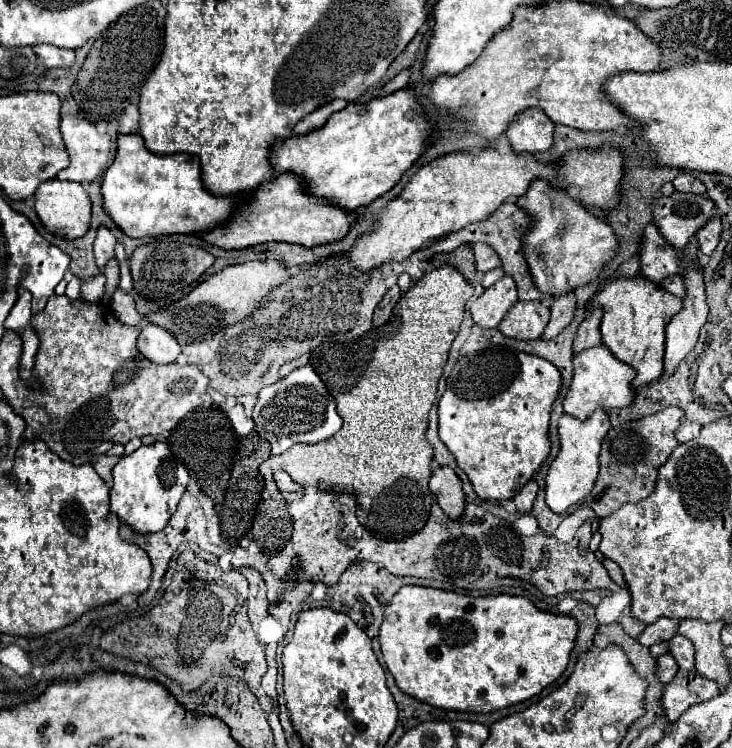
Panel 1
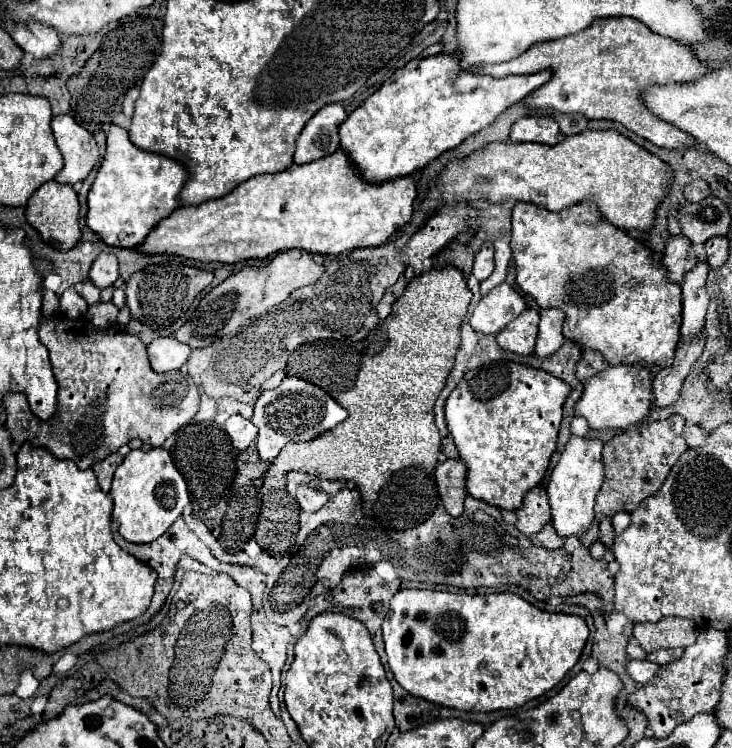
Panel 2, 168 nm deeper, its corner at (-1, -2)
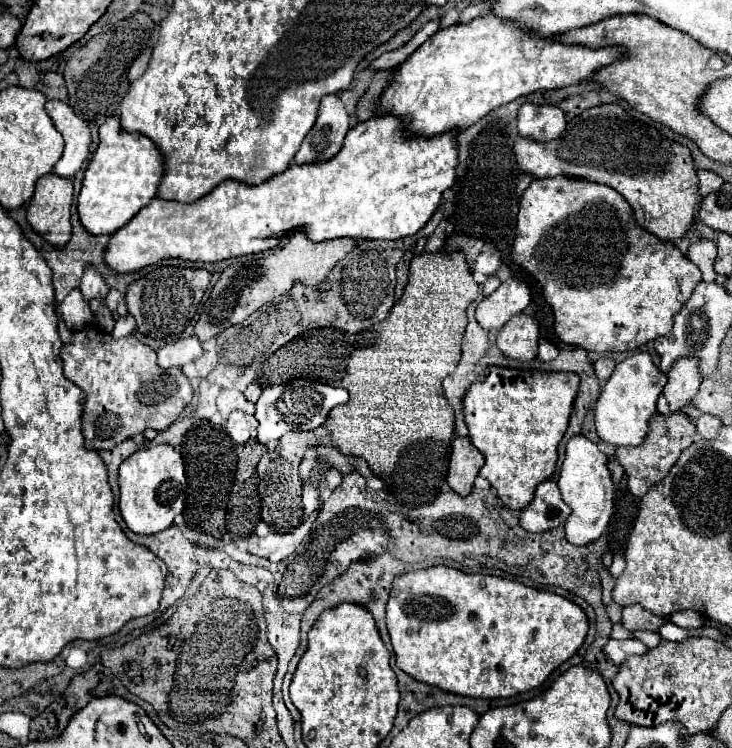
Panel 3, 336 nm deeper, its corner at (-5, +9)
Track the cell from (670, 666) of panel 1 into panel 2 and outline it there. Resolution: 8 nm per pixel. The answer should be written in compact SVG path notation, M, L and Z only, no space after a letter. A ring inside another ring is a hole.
M628 660L628 674L640 684L648 684L650 680L656 680L658 678L658 670L660 670L660 666L654 664L654 662Z

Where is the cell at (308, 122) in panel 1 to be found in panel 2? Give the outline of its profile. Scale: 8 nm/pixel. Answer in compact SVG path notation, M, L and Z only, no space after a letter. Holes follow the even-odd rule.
M328 104L304 126L296 140L296 164L308 164L330 156L338 150L338 126L346 120L346 110L340 104Z

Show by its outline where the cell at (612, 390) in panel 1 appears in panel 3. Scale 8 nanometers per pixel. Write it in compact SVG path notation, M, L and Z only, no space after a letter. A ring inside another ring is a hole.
M636 353L620 365L616 365L594 407L598 437L612 447L640 445L648 435L648 423L652 415L656 415L656 401L664 385L666 375L660 373L660 369L654 365L648 353Z

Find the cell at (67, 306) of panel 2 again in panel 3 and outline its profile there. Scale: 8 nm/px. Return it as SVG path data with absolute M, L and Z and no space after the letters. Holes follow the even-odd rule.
M74 289L60 305L60 313L62 313L62 319L66 323L66 327L70 331L78 331L78 329L84 329L92 323L92 311L90 311L90 305L82 299L82 293L78 289Z

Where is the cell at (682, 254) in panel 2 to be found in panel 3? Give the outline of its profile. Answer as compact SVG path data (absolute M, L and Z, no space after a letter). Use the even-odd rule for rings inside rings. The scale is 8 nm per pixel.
M702 239L698 243L692 243L688 249L688 259L698 265L702 271L702 281L714 281L716 271L714 271L714 259L716 259L716 243Z

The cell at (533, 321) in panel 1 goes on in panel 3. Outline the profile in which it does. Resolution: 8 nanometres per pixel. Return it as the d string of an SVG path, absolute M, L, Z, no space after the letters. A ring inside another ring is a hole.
M524 313L514 315L496 333L496 345L504 357L516 361L530 361L538 353L538 323Z

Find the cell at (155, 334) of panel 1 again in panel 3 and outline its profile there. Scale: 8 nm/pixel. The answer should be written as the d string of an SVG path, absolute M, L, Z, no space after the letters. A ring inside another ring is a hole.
M190 337L190 339L178 339L166 347L162 347L158 351L158 365L162 369L170 369L170 367L184 367L186 363L198 359L202 355L202 345L198 341L198 337Z

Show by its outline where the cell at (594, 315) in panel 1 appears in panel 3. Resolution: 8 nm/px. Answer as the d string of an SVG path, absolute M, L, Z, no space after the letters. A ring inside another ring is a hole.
M608 357L606 359L598 359L594 363L594 371L596 371L598 377L610 377L612 371L614 371L614 367L616 367L616 363L612 359L608 359Z

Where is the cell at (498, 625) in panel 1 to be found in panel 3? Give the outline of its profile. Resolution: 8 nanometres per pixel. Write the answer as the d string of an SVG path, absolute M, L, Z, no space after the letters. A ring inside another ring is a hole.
M434 565L428 569L418 569L418 571L408 571L398 575L398 579L392 581L392 591L390 591L390 599L386 603L386 625L388 625L388 633L392 639L392 649L396 653L396 665L408 673L410 677L414 677L416 681L426 681L428 685L440 687L448 693L456 693L456 695L466 695L466 697L482 697L482 699L494 699L494 697L510 697L516 693L524 693L528 689L534 689L538 685L544 683L544 679L558 667L562 665L566 659L570 659L578 647L584 643L584 637L588 633L588 619L586 613L572 603L570 599L556 595L552 591L538 591L532 587L526 587L522 583L510 581L510 579L502 579L502 577L494 577L494 575L482 575L482 573L464 573L460 569L454 567L446 567L446 565Z

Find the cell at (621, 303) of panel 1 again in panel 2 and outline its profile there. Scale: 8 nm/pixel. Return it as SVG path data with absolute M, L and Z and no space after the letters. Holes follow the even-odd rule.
M518 202L514 206L512 212L512 256L514 256L514 264L516 264L516 282L518 286L530 294L540 308L560 308L566 314L566 324L564 324L564 336L574 340L580 348L594 348L598 352L602 352L606 356L608 364L654 364L658 368L664 368L666 364L670 364L678 338L680 338L680 324L682 324L682 292L678 284L672 284L666 280L666 272L660 268L658 262L654 262L650 258L650 250L644 248L642 242L638 242L636 238L628 236L626 232L622 232L620 228L616 228L614 224L608 224L590 204L582 204L582 210L566 210L566 214L558 214L558 212L548 212L548 210L540 210L532 204L526 202Z

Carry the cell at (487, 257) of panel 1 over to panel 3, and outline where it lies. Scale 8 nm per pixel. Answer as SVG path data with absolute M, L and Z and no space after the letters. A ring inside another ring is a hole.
M486 245L482 249L482 253L478 255L478 259L476 259L474 271L484 273L488 277L488 275L494 275L498 271L498 267L500 267L500 253L498 253L498 249L494 245Z

